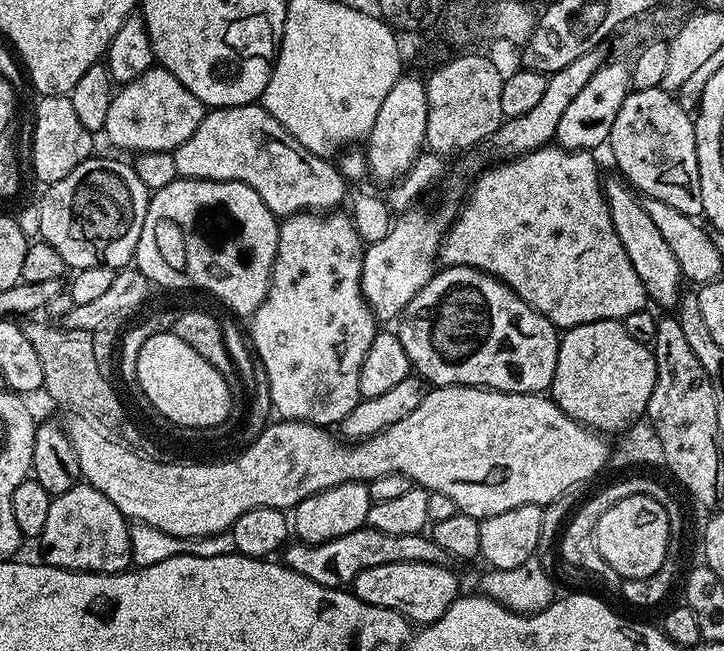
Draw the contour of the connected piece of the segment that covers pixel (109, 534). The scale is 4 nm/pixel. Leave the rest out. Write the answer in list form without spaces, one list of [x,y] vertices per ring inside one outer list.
[[[83,482],[66,490],[66,494],[53,496],[38,544],[44,547],[43,563],[71,572],[127,572],[132,564],[129,521],[120,513],[118,506],[114,506],[114,502],[102,494],[102,490],[94,490],[94,486]]]

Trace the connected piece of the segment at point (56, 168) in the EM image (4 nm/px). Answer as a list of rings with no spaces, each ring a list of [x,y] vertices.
[[[71,95],[40,96],[36,104],[36,125],[32,128],[32,172],[47,186],[66,178],[74,166],[93,155],[93,133],[82,126],[74,111]]]

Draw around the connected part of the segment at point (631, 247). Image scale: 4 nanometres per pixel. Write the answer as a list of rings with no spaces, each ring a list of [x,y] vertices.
[[[605,179],[602,187],[604,189],[604,201],[608,203],[610,210],[610,222],[614,222],[614,234],[618,234],[618,242],[622,242],[622,250],[626,250],[626,258],[630,258],[630,266],[634,266],[638,278],[642,278],[644,295],[649,301],[652,300],[660,310],[672,310],[680,302],[682,295],[682,277],[678,258],[674,258],[674,250],[666,246],[666,238],[654,226],[650,214],[646,214],[641,199],[637,193],[623,179]]]

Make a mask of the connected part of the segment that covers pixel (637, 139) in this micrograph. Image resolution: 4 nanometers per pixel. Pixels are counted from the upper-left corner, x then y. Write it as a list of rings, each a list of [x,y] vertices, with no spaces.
[[[662,87],[629,91],[628,97],[622,102],[622,110],[618,110],[618,118],[614,118],[607,147],[612,148],[612,156],[620,167],[619,175],[637,193],[658,198],[658,202],[666,202],[666,206],[674,206],[674,210],[693,218],[703,213],[700,175],[696,161],[696,126],[690,113],[678,106],[673,93],[665,92]]]

